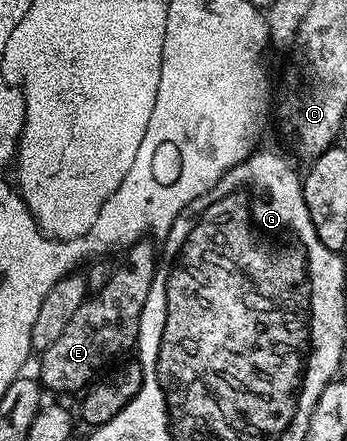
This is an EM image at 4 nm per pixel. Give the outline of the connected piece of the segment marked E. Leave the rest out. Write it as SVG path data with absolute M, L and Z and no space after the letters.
M143 238L130 245L122 269L95 296L93 293L82 303L72 322L68 322L64 334L60 334L60 338L56 338L56 342L41 353L40 383L43 389L50 391L51 388L54 394L81 393L103 369L125 357L125 352L137 345L140 314L144 310L144 302L148 302L156 271L156 248L150 242Z

